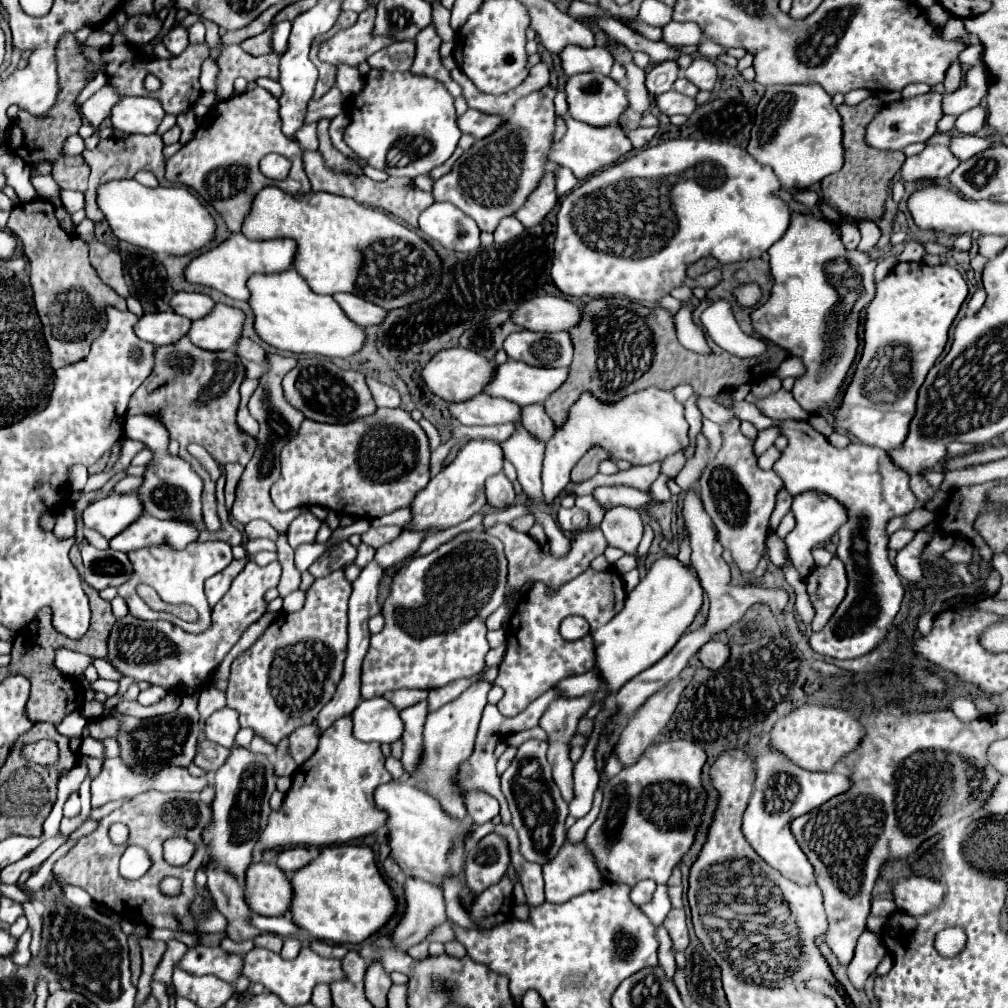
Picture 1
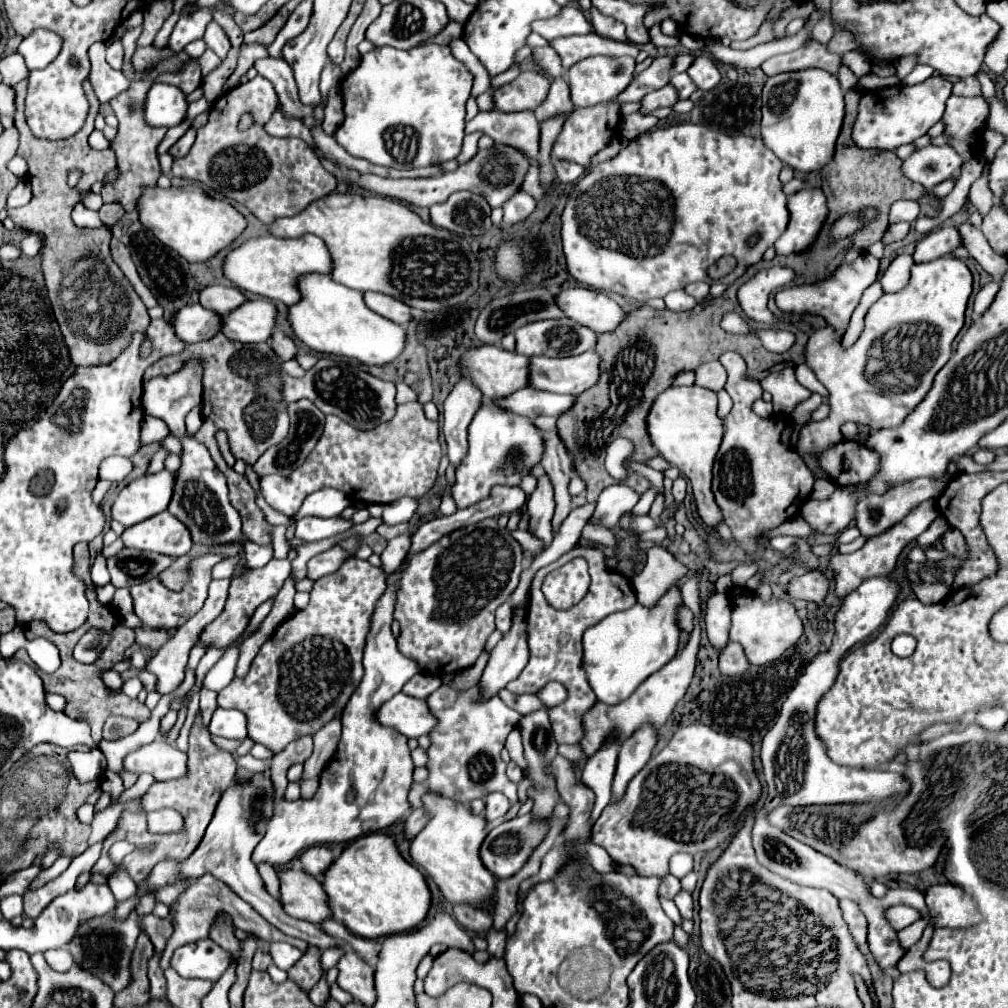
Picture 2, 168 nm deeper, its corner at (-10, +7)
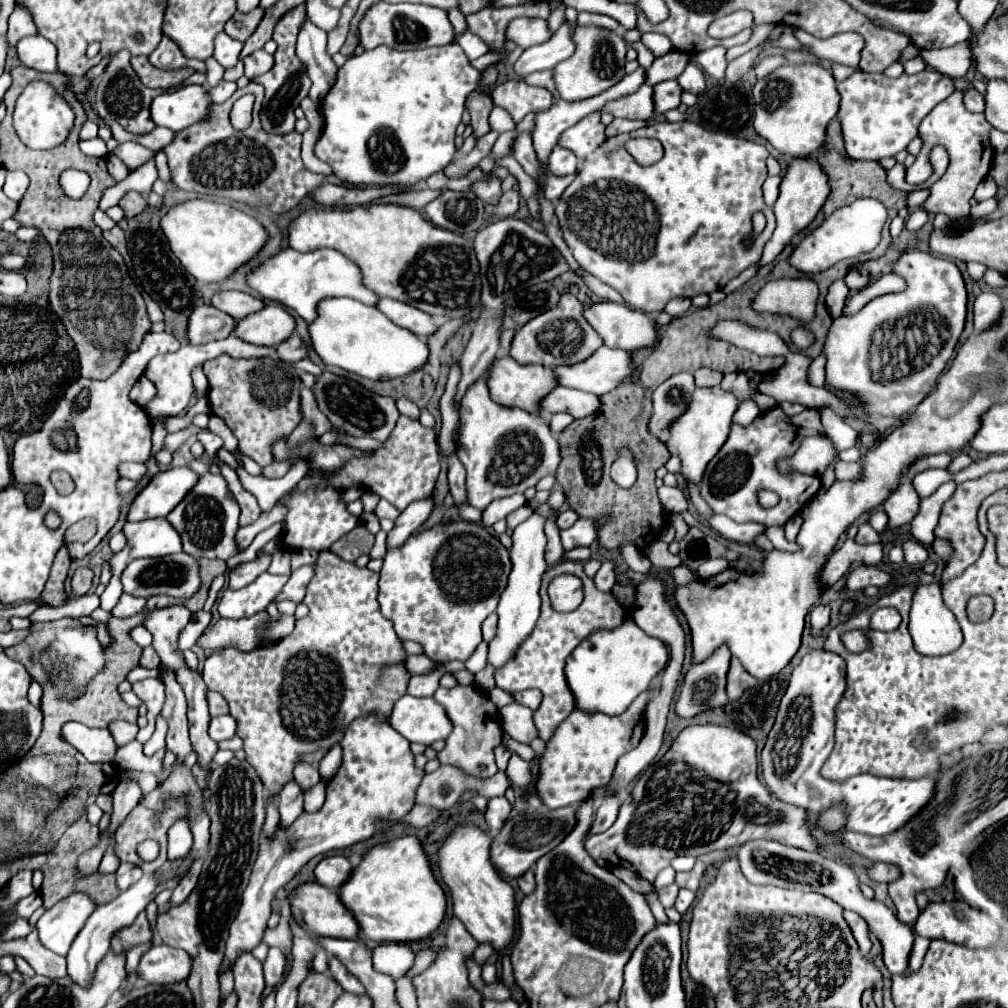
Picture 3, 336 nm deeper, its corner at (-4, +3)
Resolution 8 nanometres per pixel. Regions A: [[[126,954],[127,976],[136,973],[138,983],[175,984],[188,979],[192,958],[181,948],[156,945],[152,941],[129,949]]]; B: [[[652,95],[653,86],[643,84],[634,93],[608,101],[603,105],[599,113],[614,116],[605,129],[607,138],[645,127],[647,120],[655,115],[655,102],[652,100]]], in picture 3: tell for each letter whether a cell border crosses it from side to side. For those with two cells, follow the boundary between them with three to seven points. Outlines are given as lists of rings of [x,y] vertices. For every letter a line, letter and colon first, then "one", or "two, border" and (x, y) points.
A: two, border (152, 943), (140, 956), (135, 972)
B: two, border (614, 118), (630, 118), (646, 120)

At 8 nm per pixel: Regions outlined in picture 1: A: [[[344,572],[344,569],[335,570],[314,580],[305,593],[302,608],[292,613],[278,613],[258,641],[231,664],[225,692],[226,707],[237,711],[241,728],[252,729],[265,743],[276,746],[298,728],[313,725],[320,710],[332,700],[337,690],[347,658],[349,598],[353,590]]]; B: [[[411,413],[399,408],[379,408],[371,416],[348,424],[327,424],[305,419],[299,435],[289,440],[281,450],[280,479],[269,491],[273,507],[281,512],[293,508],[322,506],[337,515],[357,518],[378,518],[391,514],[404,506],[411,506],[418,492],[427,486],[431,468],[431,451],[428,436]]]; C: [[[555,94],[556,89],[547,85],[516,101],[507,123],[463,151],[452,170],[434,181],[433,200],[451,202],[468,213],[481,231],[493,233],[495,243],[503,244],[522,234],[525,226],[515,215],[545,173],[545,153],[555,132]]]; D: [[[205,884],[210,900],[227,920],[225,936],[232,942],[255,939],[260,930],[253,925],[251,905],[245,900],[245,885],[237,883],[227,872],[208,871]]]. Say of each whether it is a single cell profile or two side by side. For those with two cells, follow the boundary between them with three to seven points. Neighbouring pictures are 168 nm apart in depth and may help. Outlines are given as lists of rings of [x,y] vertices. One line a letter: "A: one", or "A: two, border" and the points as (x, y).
A: one
B: one
C: two, border (514, 215), (506, 215), (495, 226), (493, 232)
D: one

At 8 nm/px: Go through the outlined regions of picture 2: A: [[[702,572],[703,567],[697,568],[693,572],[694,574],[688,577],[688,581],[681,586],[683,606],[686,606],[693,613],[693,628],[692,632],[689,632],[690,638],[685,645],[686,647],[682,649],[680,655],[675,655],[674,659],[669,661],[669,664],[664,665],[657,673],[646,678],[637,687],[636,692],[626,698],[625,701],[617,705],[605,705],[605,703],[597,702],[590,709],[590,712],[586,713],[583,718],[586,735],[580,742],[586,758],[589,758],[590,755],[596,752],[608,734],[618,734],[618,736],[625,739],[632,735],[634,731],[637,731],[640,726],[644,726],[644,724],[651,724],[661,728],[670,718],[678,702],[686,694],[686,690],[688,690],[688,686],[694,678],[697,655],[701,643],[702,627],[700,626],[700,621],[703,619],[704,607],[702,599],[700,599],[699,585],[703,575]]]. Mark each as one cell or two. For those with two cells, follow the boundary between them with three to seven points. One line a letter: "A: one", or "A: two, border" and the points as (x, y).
A: one

